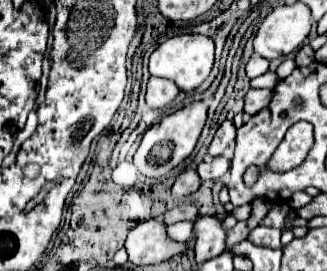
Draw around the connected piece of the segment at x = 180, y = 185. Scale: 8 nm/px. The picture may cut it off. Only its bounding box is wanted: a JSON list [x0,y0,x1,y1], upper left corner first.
[172,170,202,198]

